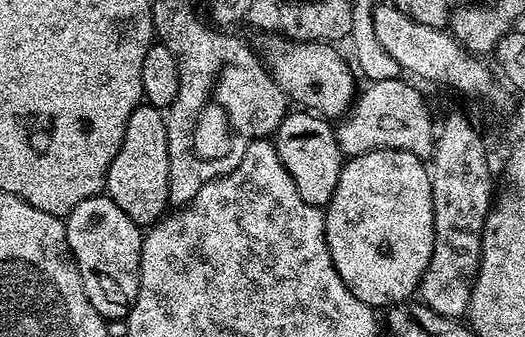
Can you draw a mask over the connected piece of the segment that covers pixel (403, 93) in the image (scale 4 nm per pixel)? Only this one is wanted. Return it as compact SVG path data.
M398 77L391 80L375 80L368 84L366 91L356 96L352 107L347 114L336 124L337 140L341 146L342 156L352 157L371 153L372 151L406 151L417 155L422 161L432 156L435 140L435 123L433 115L425 104L425 99L409 83L404 83L404 78Z

